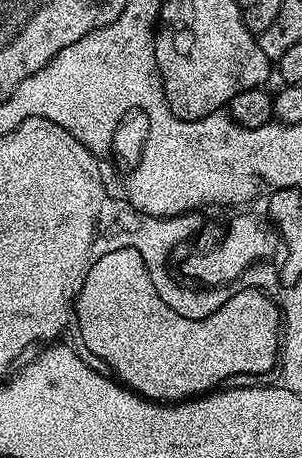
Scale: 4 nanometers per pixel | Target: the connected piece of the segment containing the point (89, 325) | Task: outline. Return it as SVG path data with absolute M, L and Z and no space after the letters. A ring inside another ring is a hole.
M122 245L122 247L114 247L110 251L106 251L104 255L96 257L96 261L86 269L80 285L76 291L72 291L72 301L68 305L68 319L72 319L76 323L76 329L80 331L80 339L82 339L82 347L78 350L78 356L82 358L88 366L97 371L114 371L114 375L118 375L118 379L126 379L126 383L130 383L130 387L138 395L143 395L145 399L153 399L155 403L181 403L183 399L197 399L199 395L208 395L212 391L225 388L227 384L242 385L247 381L257 381L259 384L266 385L271 382L270 379L279 374L280 356L282 354L282 333L234 333L228 331L232 329L230 325L194 325L188 321L178 321L172 319L172 315L160 315L158 311L148 311L148 309L140 309L140 303L136 305L136 301L130 301L130 297L140 289L142 281L144 281L144 273L138 271L138 259L144 261L146 257L142 255L140 249L132 247L132 245Z

